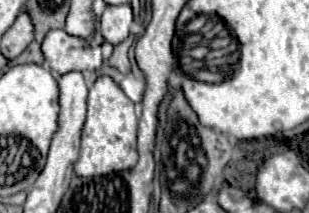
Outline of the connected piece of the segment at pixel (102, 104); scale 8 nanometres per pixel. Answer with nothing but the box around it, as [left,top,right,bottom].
[75,75,137,177]

